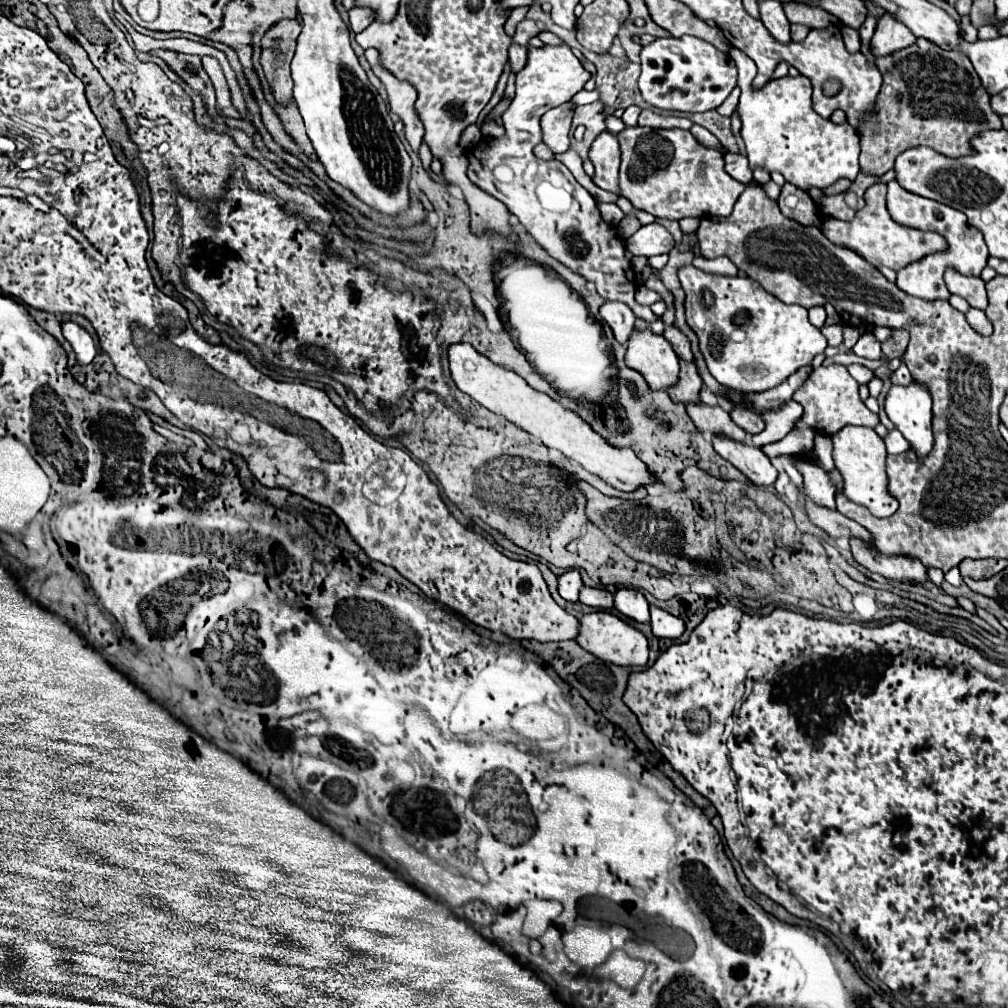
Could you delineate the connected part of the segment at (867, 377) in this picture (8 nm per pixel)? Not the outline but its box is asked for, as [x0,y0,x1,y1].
[847,365,875,385]

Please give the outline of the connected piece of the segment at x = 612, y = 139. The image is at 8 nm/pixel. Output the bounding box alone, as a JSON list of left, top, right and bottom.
[589,131,621,191]

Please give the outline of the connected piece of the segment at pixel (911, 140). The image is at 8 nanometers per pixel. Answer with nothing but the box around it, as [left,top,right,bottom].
[857,39,1001,175]

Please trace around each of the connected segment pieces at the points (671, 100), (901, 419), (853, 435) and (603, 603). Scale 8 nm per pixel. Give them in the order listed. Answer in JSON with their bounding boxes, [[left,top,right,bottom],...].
[[639,39,737,113],[885,381,933,457],[833,425,897,517],[579,587,613,609]]

